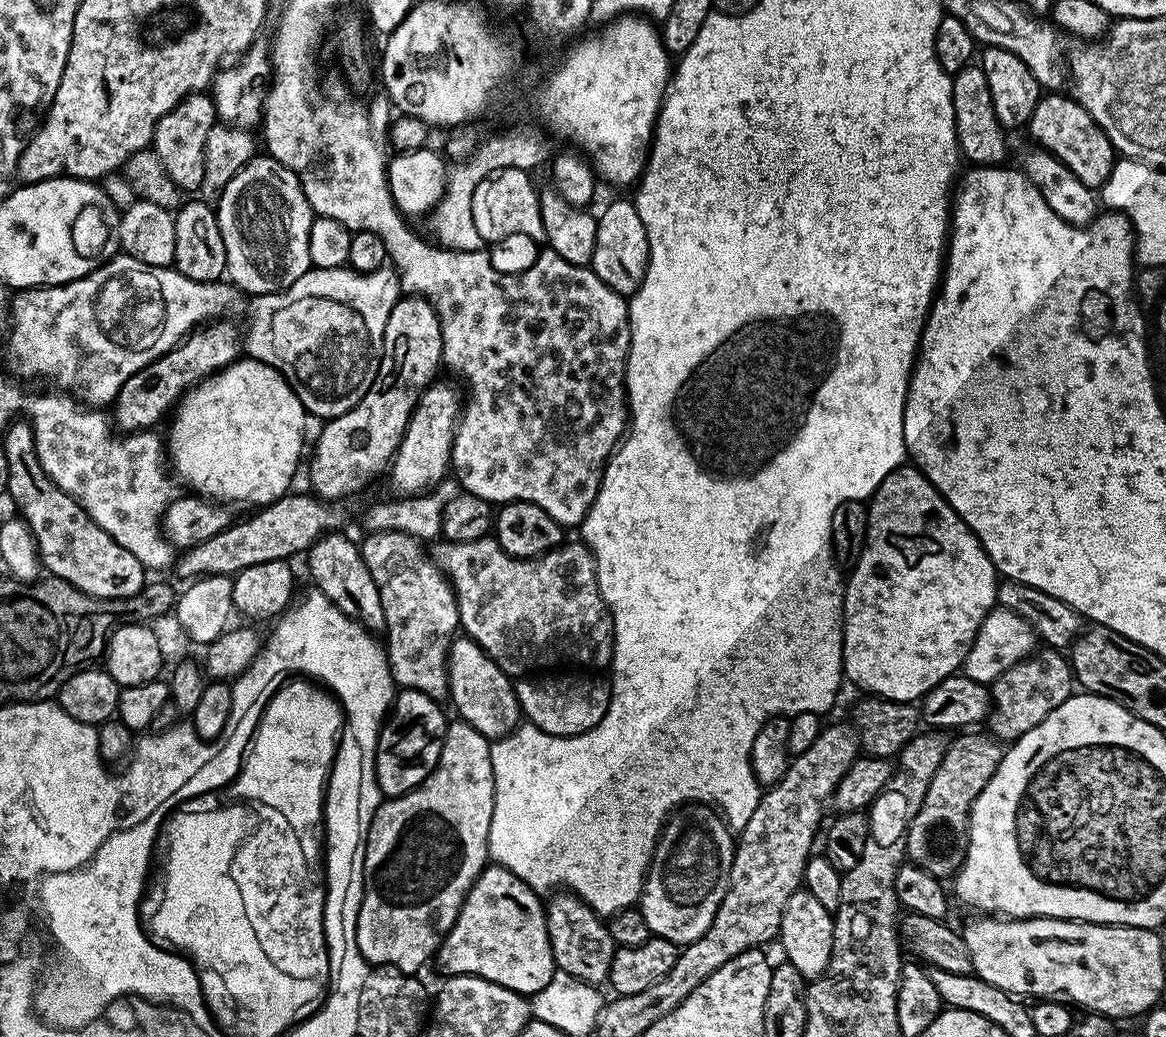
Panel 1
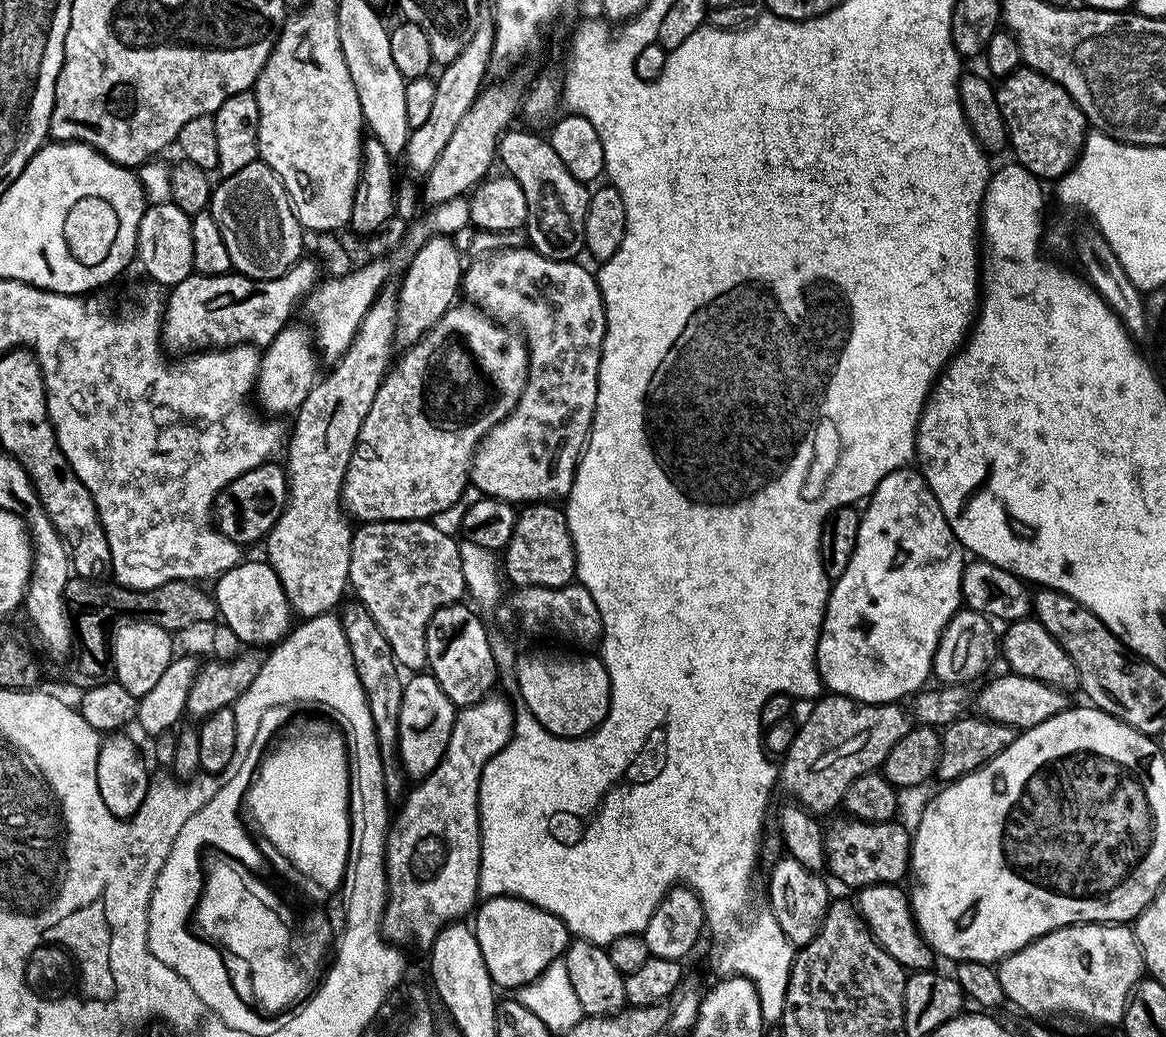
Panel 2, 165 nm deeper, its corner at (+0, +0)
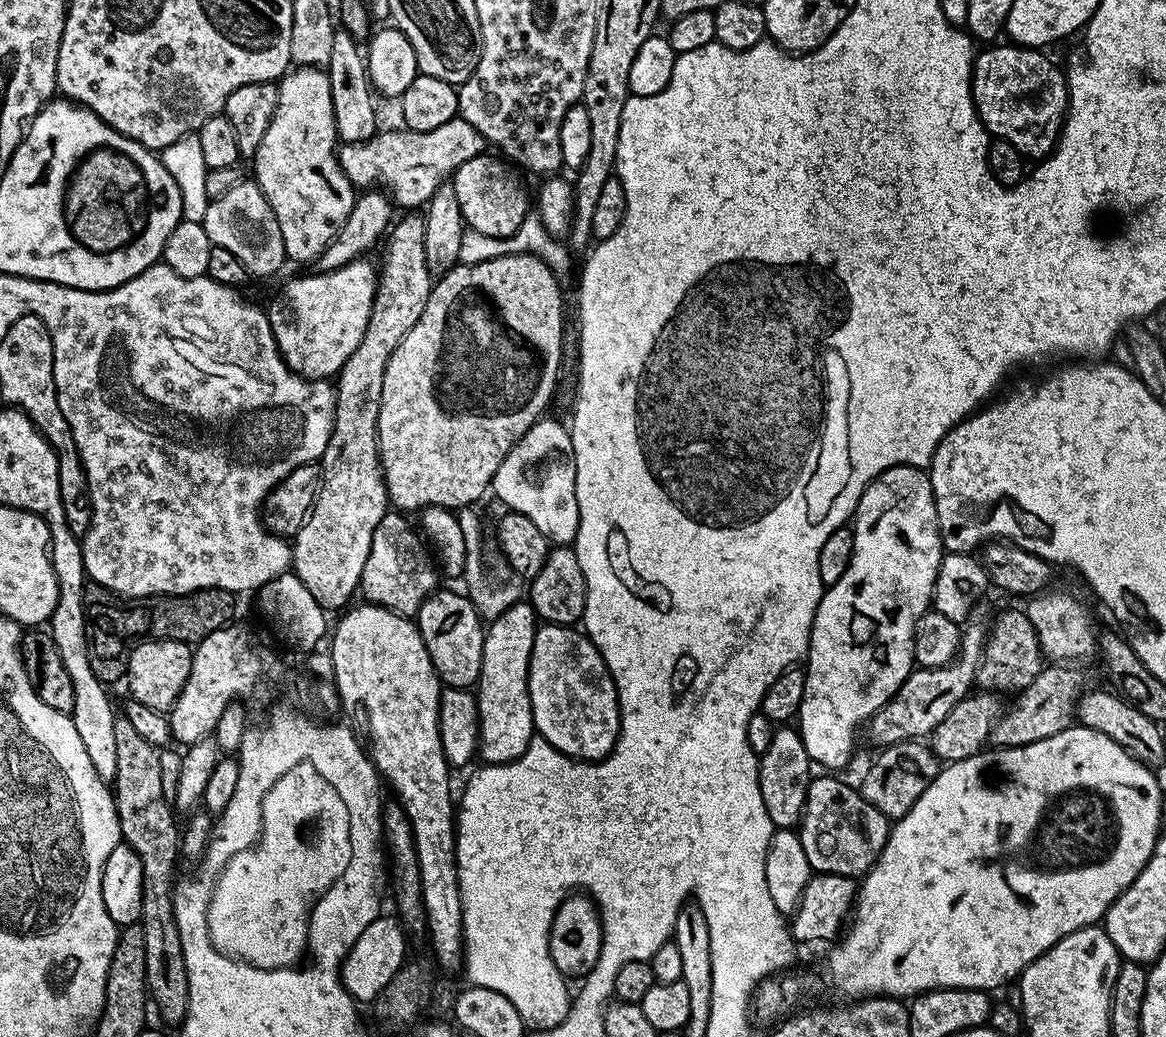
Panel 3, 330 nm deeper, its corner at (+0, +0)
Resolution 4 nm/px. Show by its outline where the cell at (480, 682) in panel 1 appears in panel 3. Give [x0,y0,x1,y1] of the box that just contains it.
[414,590,485,689]

